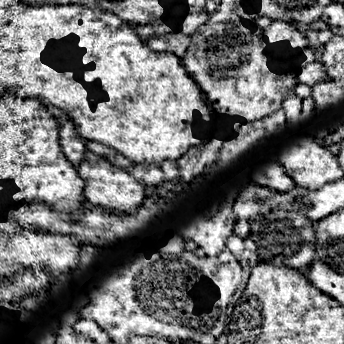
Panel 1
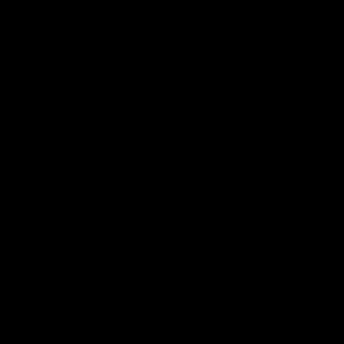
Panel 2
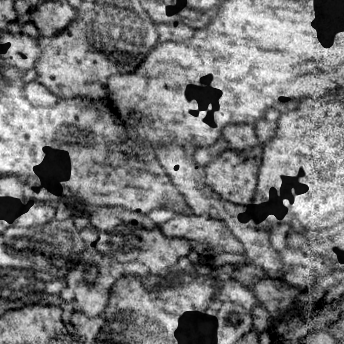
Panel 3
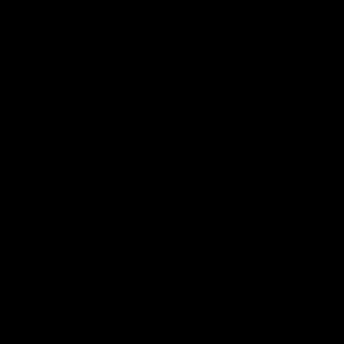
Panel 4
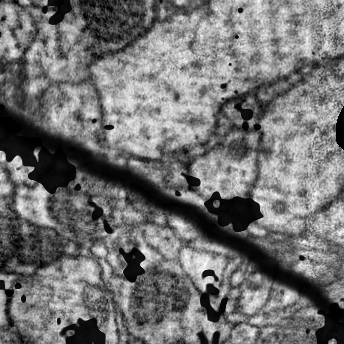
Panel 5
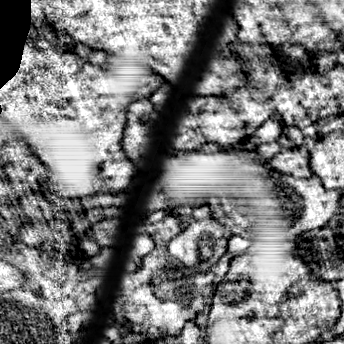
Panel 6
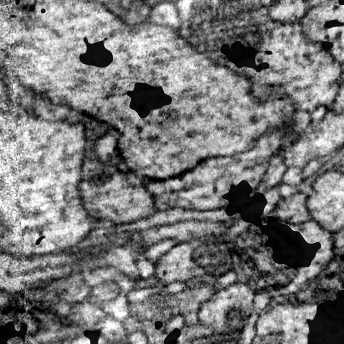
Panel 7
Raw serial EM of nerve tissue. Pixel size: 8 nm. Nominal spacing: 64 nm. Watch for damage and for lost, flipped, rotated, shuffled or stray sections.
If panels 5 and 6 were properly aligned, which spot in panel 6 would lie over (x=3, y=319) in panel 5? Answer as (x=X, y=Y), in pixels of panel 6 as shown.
(x=343, y=320)

